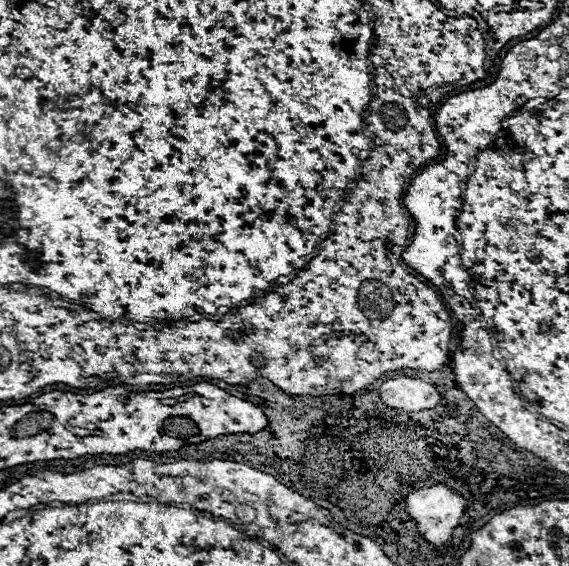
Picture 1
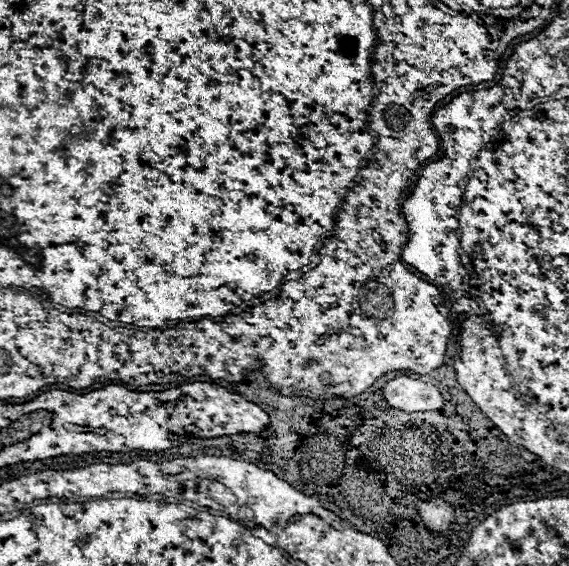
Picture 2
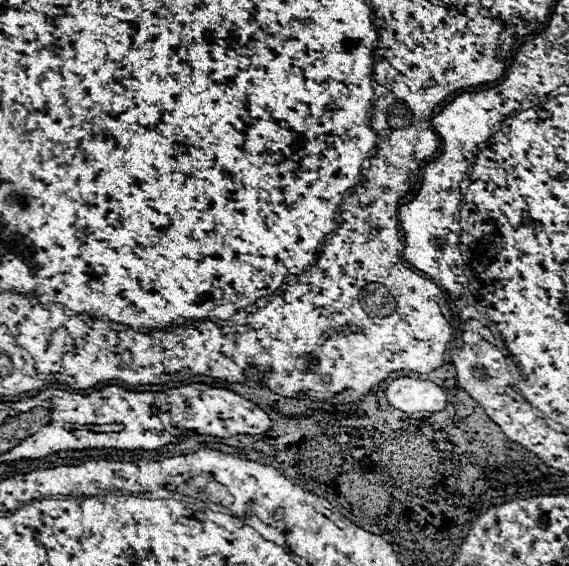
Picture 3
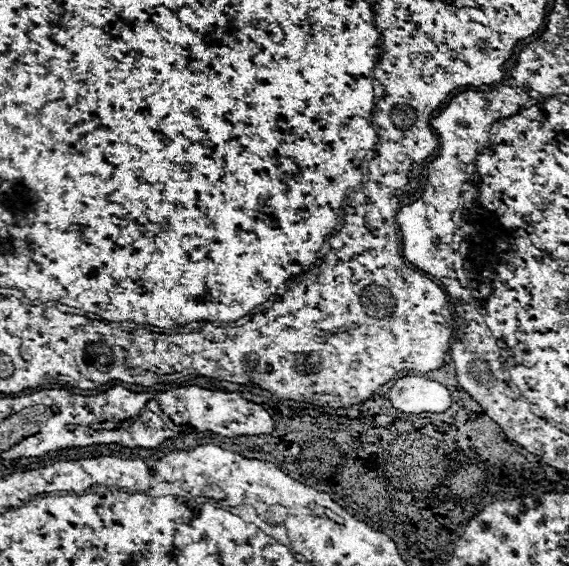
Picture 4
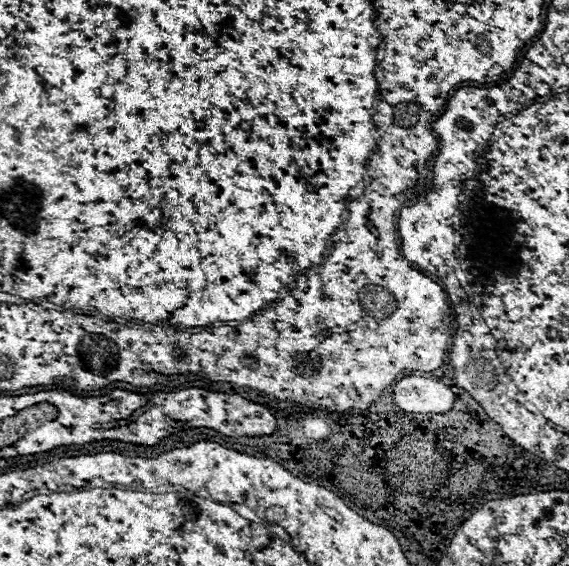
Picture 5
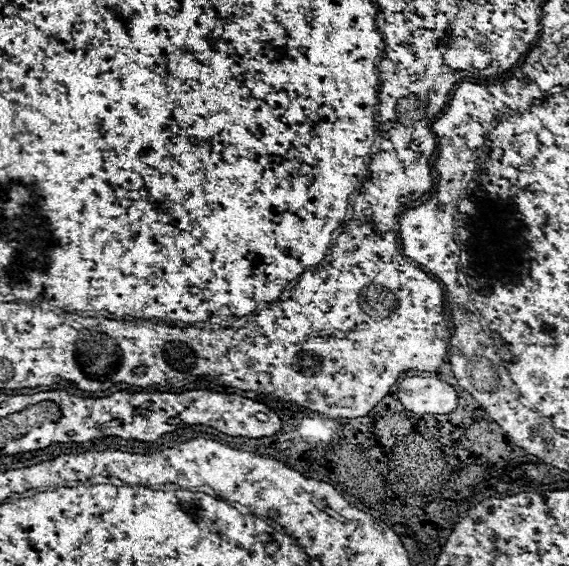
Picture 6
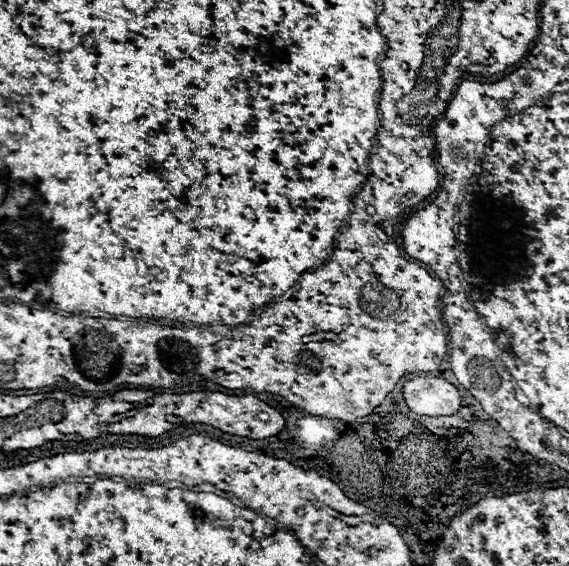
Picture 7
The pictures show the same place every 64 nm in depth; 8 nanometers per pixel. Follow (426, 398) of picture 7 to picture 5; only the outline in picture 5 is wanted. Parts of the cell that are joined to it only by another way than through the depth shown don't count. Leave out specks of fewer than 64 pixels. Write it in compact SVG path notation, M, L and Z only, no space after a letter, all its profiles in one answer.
M406 376L396 382L392 398L394 404L406 412L444 414L454 406L454 392L450 386L420 376Z

